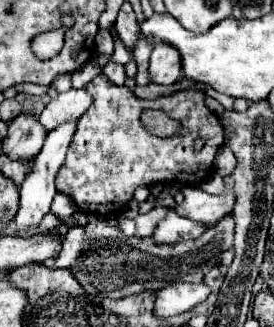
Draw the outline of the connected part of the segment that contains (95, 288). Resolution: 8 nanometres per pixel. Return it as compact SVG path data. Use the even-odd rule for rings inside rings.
M226 215L216 225L208 227L198 239L176 243L176 245L152 245L148 237L126 237L106 217L90 217L86 229L84 251L72 265L74 277L90 295L122 299L142 291L160 291L176 281L202 283L204 275L220 265L220 255L234 245L234 217Z

